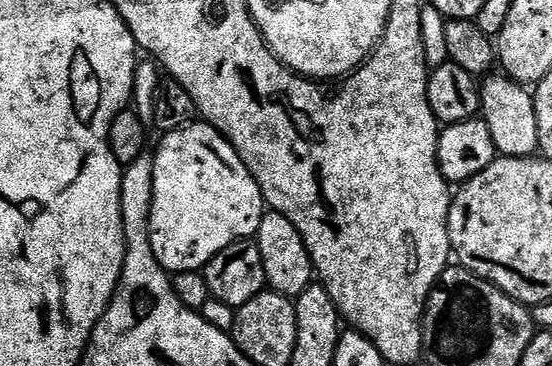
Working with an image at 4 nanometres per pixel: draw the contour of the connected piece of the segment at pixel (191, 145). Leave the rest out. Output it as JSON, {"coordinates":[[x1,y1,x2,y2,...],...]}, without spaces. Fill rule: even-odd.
{"coordinates":[[204,122,190,124,178,132,167,132,160,137,161,145,153,156,153,206,149,215,149,237,153,256,165,271,201,272,220,252,235,243,256,237,261,220,267,211,259,186,237,151,221,133]]}

